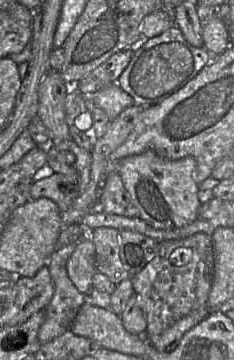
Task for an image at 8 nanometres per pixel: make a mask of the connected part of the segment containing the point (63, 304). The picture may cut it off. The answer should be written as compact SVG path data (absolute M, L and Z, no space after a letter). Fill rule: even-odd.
M71 242L56 249L47 265L54 285L54 294L45 308L45 318L39 329L39 342L45 344L70 330L72 322L85 303L84 295L70 280L66 264L77 246Z

